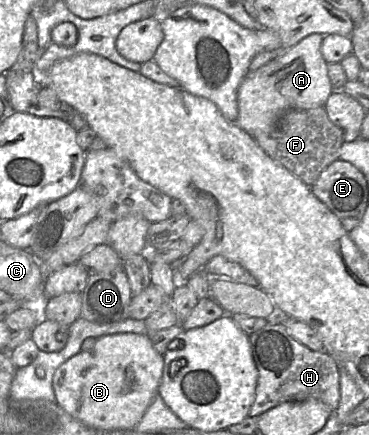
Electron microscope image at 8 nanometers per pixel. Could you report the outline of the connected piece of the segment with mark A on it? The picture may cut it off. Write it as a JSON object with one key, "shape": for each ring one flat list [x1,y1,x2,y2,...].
{"shape":[[320,33,310,34,294,46,282,50,274,60,246,75,238,89,239,114,236,124,240,128,253,138,256,135,269,135,276,129,279,118,287,110,324,107,334,88,328,76,328,63,321,51,323,38,324,35]]}

